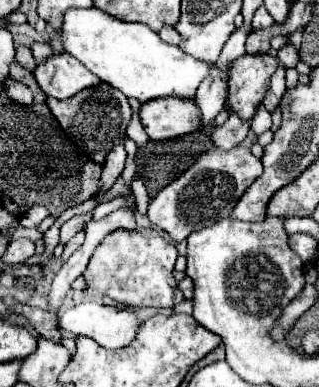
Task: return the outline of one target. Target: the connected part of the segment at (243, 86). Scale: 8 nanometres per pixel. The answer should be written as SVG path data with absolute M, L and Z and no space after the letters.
M245 53L233 61L229 71L229 103L233 113L239 113L241 119L251 119L255 115L275 67L277 57L269 53Z

